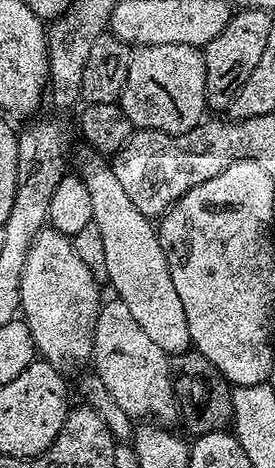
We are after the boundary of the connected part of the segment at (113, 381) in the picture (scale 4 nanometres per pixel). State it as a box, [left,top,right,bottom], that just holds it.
[91,300,178,420]

